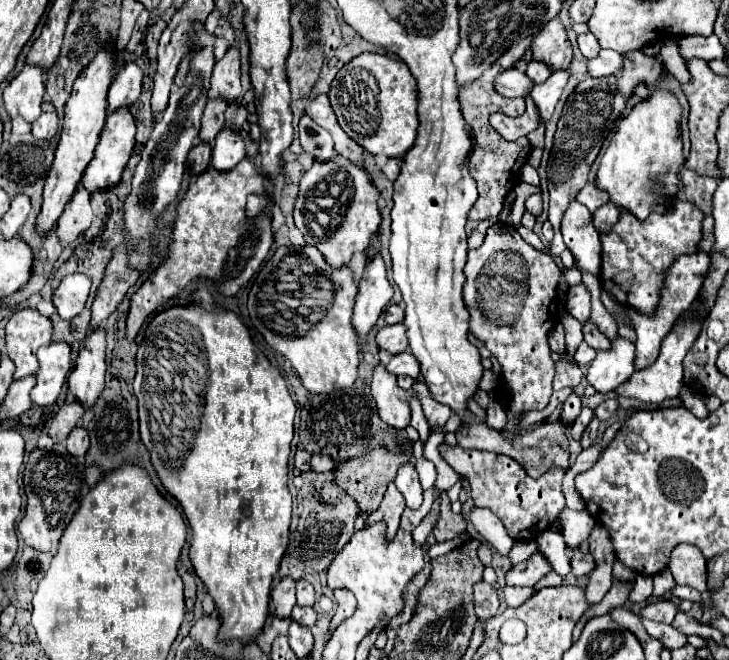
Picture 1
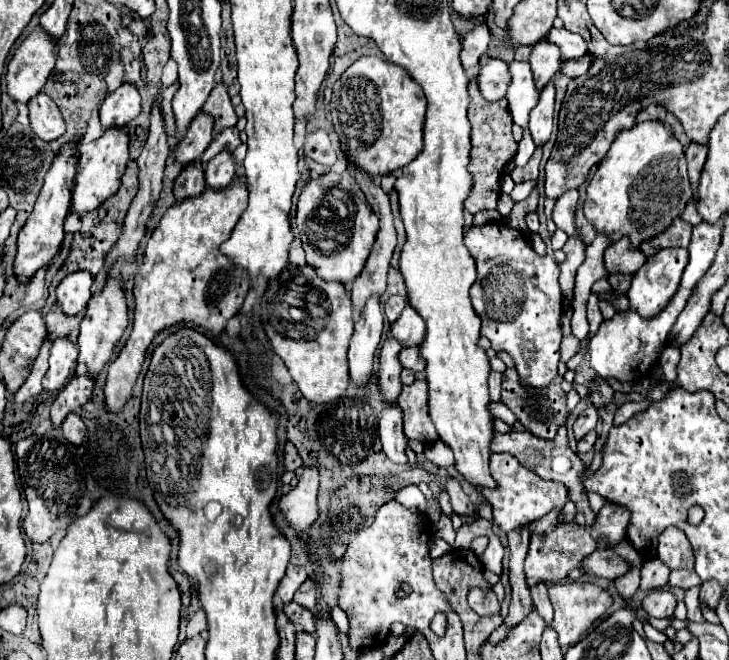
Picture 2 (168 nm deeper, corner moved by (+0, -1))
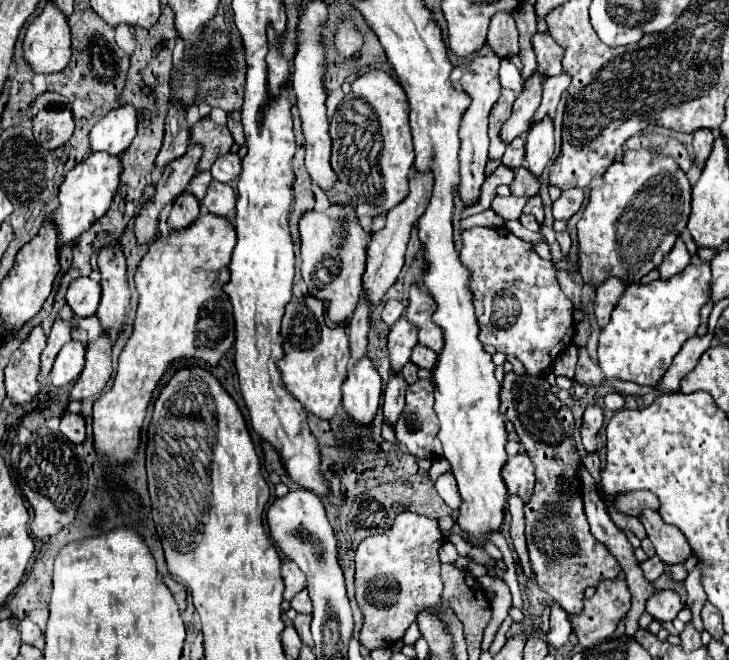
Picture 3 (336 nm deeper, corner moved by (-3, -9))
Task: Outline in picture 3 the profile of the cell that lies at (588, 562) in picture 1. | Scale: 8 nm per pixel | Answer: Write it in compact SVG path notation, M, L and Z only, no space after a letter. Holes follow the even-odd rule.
M653 556L653 558L647 558L645 562L639 562L639 566L641 566L641 570L643 570L643 576L645 576L649 582L657 580L657 578L665 572L665 564L659 560L659 556Z

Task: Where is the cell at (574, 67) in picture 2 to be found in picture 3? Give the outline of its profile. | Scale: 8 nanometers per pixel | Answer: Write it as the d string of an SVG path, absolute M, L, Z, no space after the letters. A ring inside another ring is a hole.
M565 72L559 74L559 76L551 76L551 78L547 78L547 80L543 82L543 102L541 102L539 110L535 112L533 122L545 118L547 114L549 114L549 116L555 114L557 102L559 102L559 98L561 98L561 94L569 88L569 84L571 84L571 76L565 74Z

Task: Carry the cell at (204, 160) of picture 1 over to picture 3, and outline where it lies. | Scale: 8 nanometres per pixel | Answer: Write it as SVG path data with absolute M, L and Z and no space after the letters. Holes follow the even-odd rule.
M183 192L177 196L177 200L173 202L173 210L169 214L169 228L185 228L189 226L197 216L199 216L199 208L201 208L201 200L197 200L191 192Z

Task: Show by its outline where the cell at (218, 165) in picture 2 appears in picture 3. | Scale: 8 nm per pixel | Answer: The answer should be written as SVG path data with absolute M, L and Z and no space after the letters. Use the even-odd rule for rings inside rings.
M213 180L207 188L207 194L203 198L203 206L213 212L213 214L221 214L221 216L227 216L227 218L233 218L235 214L235 190L229 186L229 184L223 184L223 182L217 182Z

